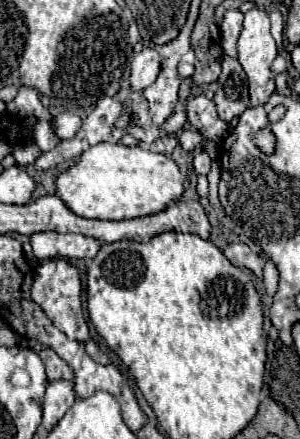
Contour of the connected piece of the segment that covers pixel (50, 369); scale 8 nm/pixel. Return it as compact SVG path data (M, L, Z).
M43 347L39 351L39 357L43 359L45 367L47 367L47 379L53 381L53 379L67 379L67 381L73 381L75 379L75 373L73 369L69 367L67 361L63 361L53 349L49 347Z

